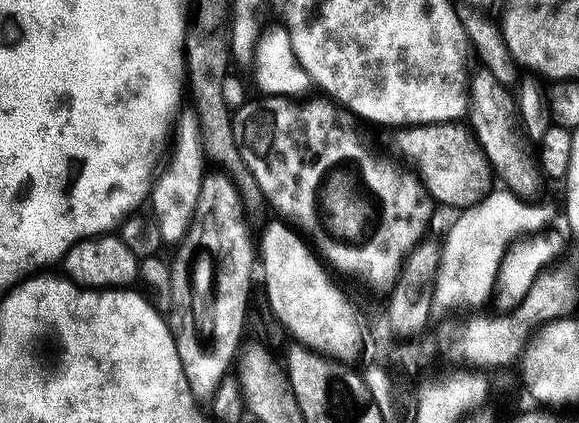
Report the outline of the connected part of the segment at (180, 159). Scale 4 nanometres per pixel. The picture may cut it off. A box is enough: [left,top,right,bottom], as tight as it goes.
[150,120,206,244]

